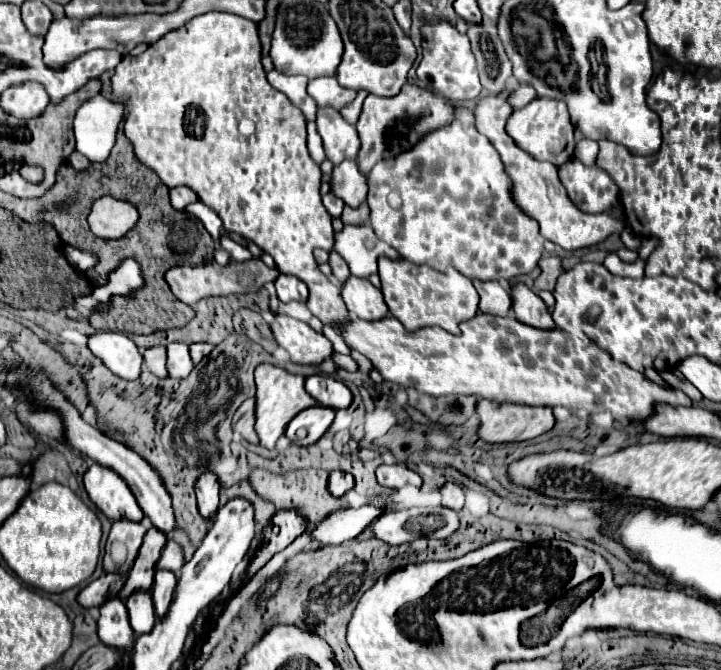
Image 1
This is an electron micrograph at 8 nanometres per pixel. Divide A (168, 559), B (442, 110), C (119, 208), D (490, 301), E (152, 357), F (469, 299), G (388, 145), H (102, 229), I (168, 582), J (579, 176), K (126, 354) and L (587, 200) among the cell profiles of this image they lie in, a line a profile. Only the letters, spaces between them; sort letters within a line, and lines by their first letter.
A
B G
C H
D
E
F
I
J L
K

